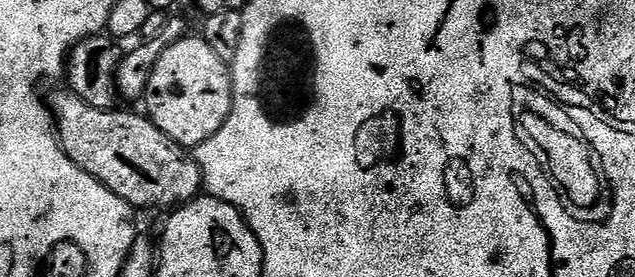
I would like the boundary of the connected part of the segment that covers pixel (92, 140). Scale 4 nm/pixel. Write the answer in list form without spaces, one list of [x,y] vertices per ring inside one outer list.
[[[62,90],[57,92],[47,100],[49,111],[52,112],[55,127],[61,142],[61,148],[91,178],[95,178],[107,190],[111,190],[123,202],[129,204],[130,209],[137,208],[169,208],[173,210],[178,205],[188,204],[191,200],[196,200],[203,192],[203,181],[201,171],[196,159],[180,144],[176,144],[159,126],[155,126],[149,121],[148,115],[140,114],[136,116],[133,112],[117,112],[118,110],[106,110],[87,106],[83,98],[79,98],[75,93]]]

